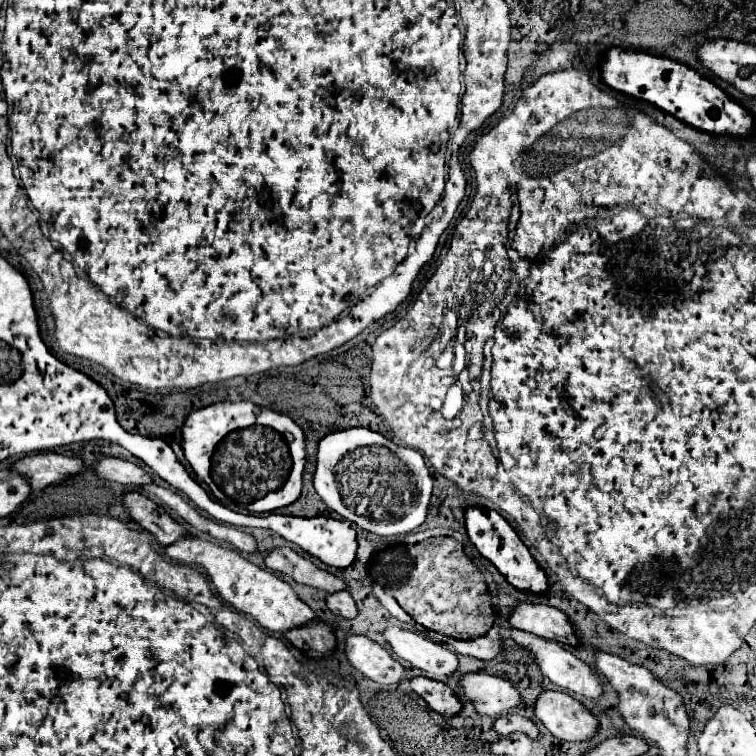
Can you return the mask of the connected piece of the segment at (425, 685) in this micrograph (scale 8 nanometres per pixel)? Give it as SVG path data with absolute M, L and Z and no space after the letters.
M414 677L410 685L430 705L432 711L444 717L454 717L460 713L462 701L456 697L456 693L446 683L440 683L428 677Z

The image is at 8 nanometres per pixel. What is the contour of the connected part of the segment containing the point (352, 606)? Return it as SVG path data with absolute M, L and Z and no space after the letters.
M338 591L338 593L328 595L326 603L328 603L328 609L332 613L336 613L344 619L354 619L358 615L358 607L356 607L356 603L348 591Z

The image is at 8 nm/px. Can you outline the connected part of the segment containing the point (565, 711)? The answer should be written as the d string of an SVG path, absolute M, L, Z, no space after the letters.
M544 691L536 701L534 713L560 741L588 741L600 729L598 719L580 701L562 691Z

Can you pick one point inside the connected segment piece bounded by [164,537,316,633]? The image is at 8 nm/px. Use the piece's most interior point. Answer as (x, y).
(271, 601)

